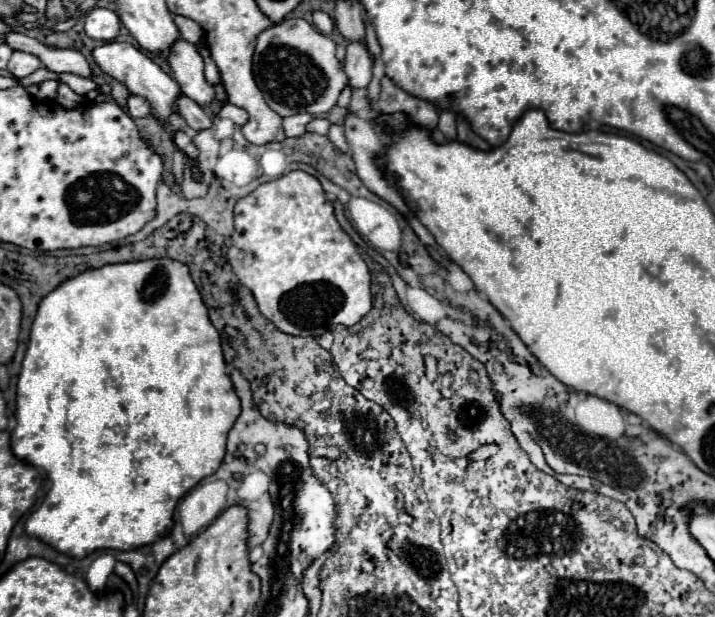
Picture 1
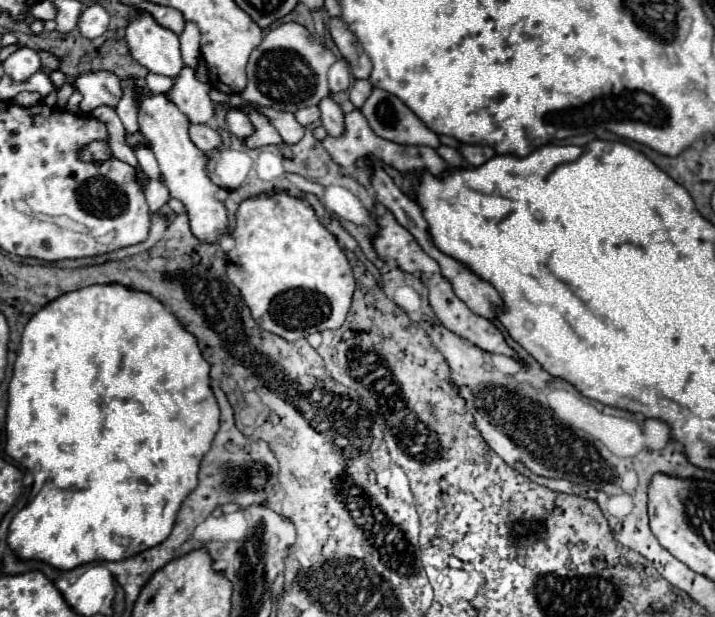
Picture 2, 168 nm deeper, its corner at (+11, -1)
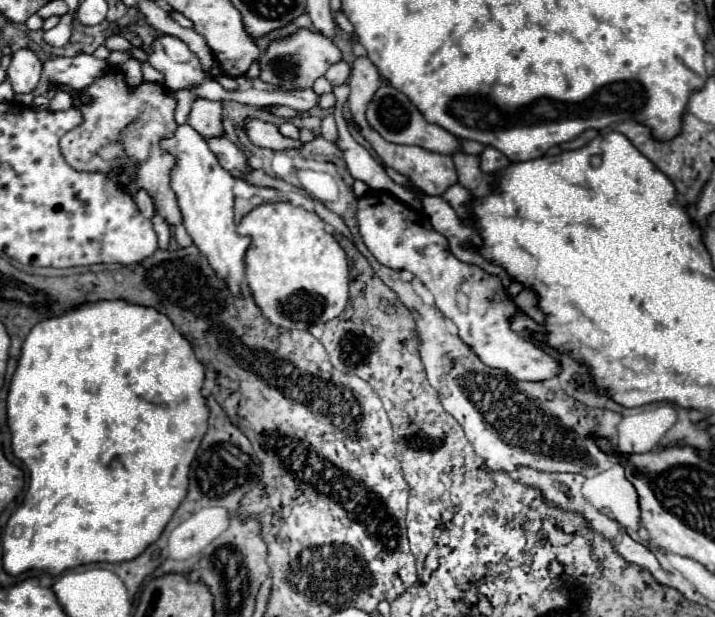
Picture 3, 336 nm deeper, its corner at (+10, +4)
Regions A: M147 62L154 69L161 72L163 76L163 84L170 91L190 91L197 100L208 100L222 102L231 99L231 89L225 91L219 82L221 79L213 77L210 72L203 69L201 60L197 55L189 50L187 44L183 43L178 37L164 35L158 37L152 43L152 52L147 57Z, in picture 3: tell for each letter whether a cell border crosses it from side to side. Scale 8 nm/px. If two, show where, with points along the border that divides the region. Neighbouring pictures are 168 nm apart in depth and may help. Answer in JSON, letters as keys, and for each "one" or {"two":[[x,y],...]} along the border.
{"A":"one"}

